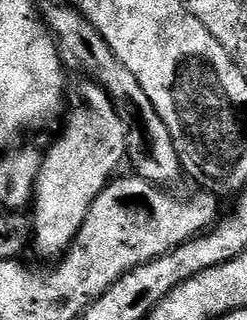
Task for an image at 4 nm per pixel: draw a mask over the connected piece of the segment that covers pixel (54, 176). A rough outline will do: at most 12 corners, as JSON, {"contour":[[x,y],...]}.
{"contour":[[93,80],[41,157],[34,250],[72,247],[128,157],[129,123]]}

